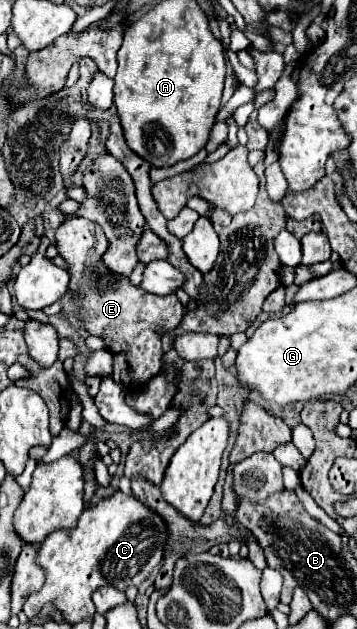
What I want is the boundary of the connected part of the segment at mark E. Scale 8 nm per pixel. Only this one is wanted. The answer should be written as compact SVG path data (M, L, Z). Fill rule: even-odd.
M65 219L63 225L57 229L55 239L59 255L69 263L69 289L77 293L79 305L85 309L83 319L87 331L91 335L103 335L111 353L127 353L133 381L139 387L145 385L161 371L163 365L163 349L161 339L157 335L157 327L169 331L181 323L185 313L181 301L175 295L149 295L141 287L133 285L127 277L119 277L107 271L101 261L101 255L109 247L107 237L103 235L103 229L97 227L97 223L91 223L89 219Z

